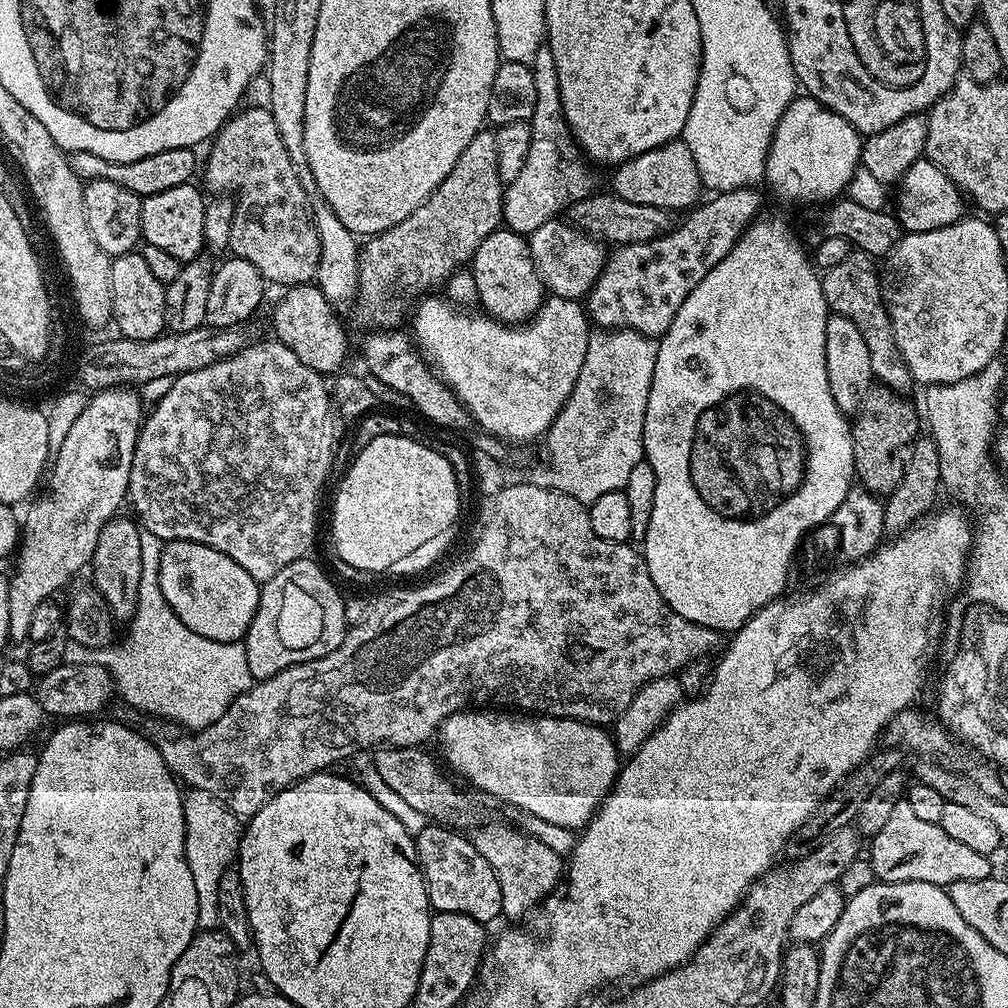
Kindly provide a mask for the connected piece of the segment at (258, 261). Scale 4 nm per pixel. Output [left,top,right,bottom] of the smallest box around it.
[215,106,320,285]

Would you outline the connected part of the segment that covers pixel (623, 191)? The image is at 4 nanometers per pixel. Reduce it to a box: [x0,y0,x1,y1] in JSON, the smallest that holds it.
[611,138,701,210]

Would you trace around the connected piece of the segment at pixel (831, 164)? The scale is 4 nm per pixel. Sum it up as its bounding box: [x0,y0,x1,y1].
[764,95,862,206]

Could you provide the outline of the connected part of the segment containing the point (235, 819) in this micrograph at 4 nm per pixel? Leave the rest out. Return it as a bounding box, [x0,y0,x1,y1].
[184,788,242,930]

